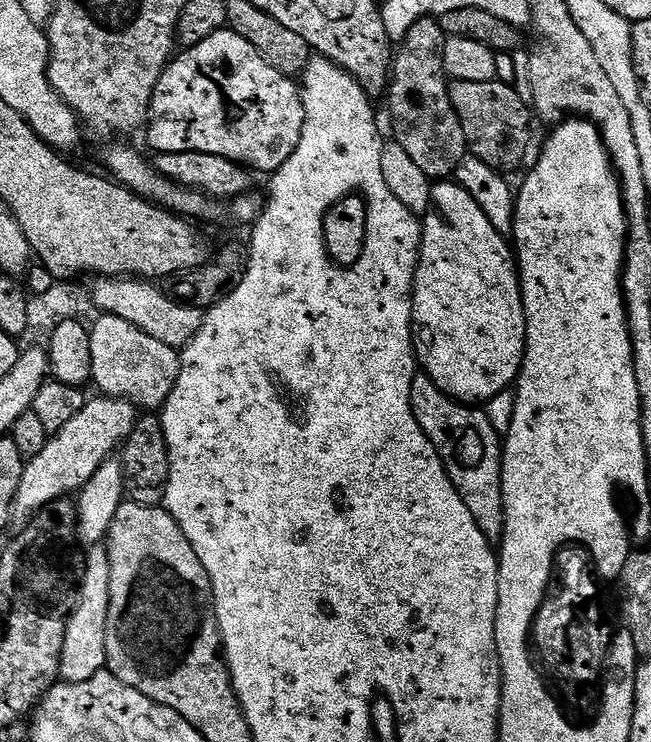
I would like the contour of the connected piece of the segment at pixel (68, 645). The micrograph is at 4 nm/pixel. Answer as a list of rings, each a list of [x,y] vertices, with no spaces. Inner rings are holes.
[[[92,546],[87,549],[88,560],[86,556],[86,563],[82,568],[82,575],[80,578],[80,586],[78,595],[76,597],[76,606],[72,609],[68,625],[66,626],[66,642],[62,642],[62,662],[60,663],[60,680],[66,684],[77,684],[78,682],[86,682],[86,678],[94,678],[94,674],[105,671],[106,668],[106,618],[110,610],[110,562],[108,561],[108,550],[104,546]]]

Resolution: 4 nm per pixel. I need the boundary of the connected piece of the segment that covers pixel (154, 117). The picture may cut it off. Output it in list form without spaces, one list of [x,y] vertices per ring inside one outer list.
[[[231,30],[210,34],[210,38],[185,47],[183,51],[160,75],[152,95],[146,133],[153,153],[201,152],[232,160],[253,173],[271,174],[279,170],[282,162],[294,154],[298,138],[302,138],[304,107],[297,81],[274,70],[274,66],[270,66],[270,62],[266,62],[250,42],[246,42],[246,38]]]

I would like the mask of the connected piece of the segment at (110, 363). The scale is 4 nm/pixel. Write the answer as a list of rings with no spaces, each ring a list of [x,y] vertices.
[[[107,314],[99,318],[90,328],[91,383],[97,384],[103,395],[130,400],[141,409],[163,408],[180,373],[180,352],[166,346],[166,342],[158,342],[158,338],[150,338],[150,334],[122,318]]]

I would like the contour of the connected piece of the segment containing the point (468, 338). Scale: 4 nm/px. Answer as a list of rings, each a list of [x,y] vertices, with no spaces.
[[[433,183],[430,211],[422,220],[416,280],[412,283],[412,350],[423,375],[430,377],[451,400],[476,406],[515,385],[524,361],[525,342],[526,314],[513,245],[490,226],[482,206],[470,198],[462,185]]]

